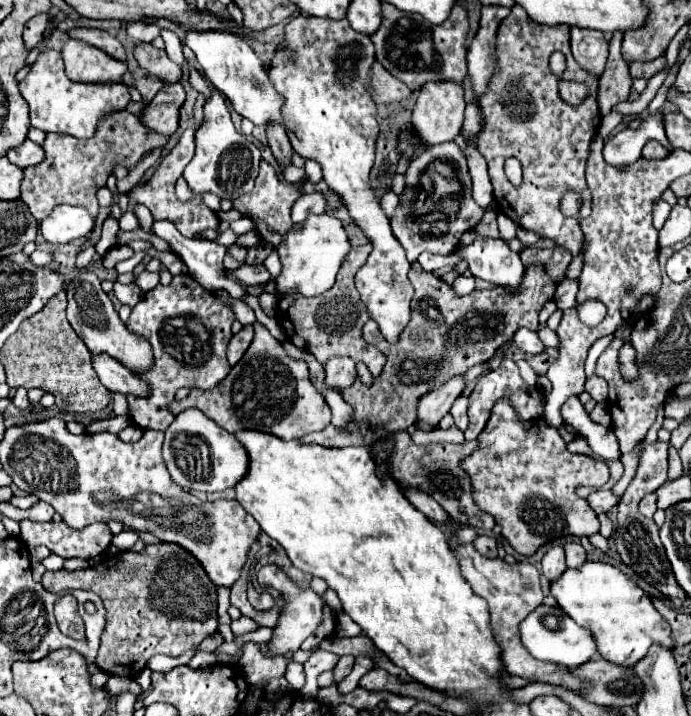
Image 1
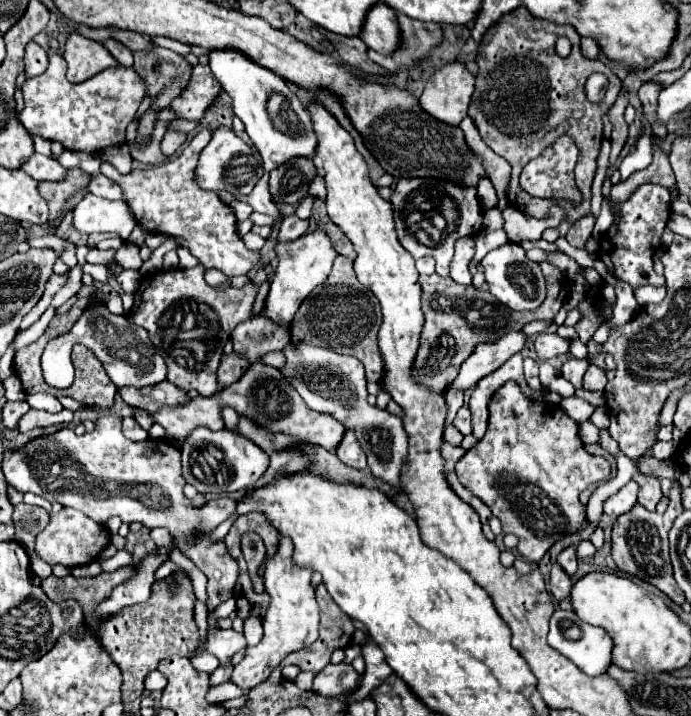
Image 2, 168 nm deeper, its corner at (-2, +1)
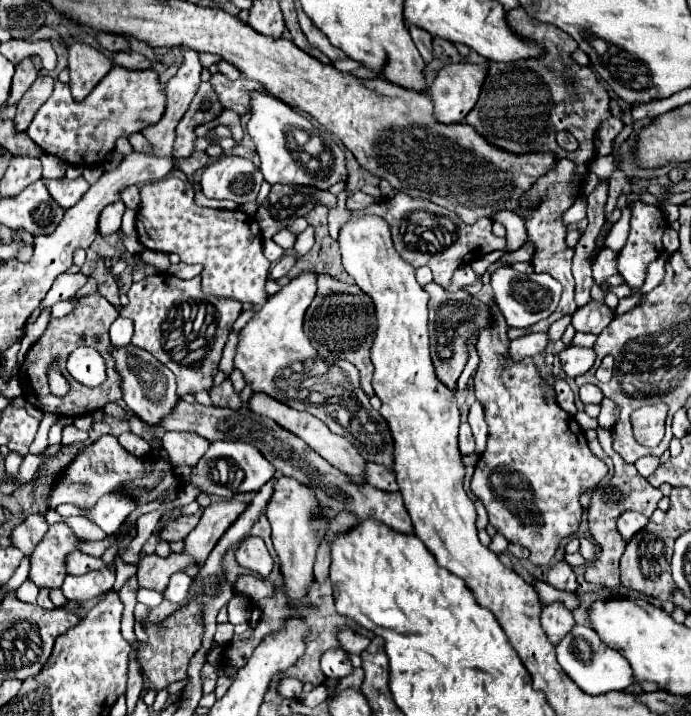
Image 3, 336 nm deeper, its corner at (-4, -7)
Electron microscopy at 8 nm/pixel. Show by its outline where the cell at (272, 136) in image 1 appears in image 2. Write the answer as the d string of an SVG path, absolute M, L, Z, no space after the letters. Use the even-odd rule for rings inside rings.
M291 158L277 166L269 176L269 190L275 202L297 204L307 196L307 186L315 178L315 166L309 158Z

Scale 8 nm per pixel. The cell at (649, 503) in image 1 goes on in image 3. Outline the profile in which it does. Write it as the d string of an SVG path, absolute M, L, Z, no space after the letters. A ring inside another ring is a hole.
M599 428L597 430L597 438L599 438L603 450L611 456L611 460L615 464L615 474L613 474L613 478L605 486L599 486L591 494L591 502L589 502L589 534L591 534L593 542L601 548L601 554L597 554L595 560L585 568L585 580L591 582L591 584L601 584L603 588L611 590L611 588L617 588L621 584L620 560L626 546L626 542L617 529L617 518L623 512L627 512L627 510L637 510L637 512L641 512L641 514L645 514L649 518L653 514L653 510L657 508L657 502L661 500L663 494L661 494L661 490L653 488L643 476L639 476L633 464L627 464L611 448L611 434L609 434L609 430Z

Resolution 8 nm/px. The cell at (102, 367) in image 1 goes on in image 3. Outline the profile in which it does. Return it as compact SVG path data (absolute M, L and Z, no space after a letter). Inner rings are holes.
M181 400L179 406L175 408L175 414L171 414L171 418L163 420L163 428L177 430L177 432L195 432L195 434L207 438L209 442L241 440L241 442L253 444L277 468L277 472L281 472L283 476L295 478L297 482L303 482L307 486L313 486L317 492L317 498L331 510L339 512L339 510L347 508L347 510L359 514L359 518L363 518L363 520L373 516L377 522L389 526L395 532L413 534L413 524L411 524L411 518L405 510L405 504L403 504L403 498L399 492L383 492L379 488L373 488L371 484L365 484L365 486L353 484L345 474L341 474L329 462L325 462L315 450L307 448L303 440L299 440L295 434L287 432L285 428L281 428L277 422L271 422L271 418L259 416L245 408L241 408L241 410L209 408L209 406L201 406L197 402L187 404Z

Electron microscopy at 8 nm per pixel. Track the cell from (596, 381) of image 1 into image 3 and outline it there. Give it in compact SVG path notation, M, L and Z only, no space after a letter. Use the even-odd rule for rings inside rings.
M585 384L579 388L579 398L583 404L599 404L603 400L603 392L593 384Z

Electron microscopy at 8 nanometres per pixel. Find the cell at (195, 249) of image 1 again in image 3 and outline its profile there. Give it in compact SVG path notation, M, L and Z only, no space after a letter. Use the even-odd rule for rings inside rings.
M265 240L263 252L265 252L265 256L267 256L271 262L279 262L279 260L281 260L281 256L285 254L285 250L283 250L281 246L277 246L273 240L271 240L271 242L267 242L267 240Z

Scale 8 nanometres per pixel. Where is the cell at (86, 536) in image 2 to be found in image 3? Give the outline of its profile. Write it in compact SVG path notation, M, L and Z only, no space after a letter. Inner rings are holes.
M53 524L45 538L35 546L31 554L31 570L29 580L41 588L61 588L65 580L65 566L63 558L71 554L71 550L79 548L79 540L73 536L67 524Z

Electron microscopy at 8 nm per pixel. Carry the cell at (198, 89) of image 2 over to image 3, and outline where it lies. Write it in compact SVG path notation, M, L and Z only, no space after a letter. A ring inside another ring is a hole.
M213 74L211 76L211 84L223 104L223 108L237 112L239 116L251 110L251 94L253 92L261 92L265 94L263 84L249 80L249 78L239 78L239 80L229 80L223 74Z

